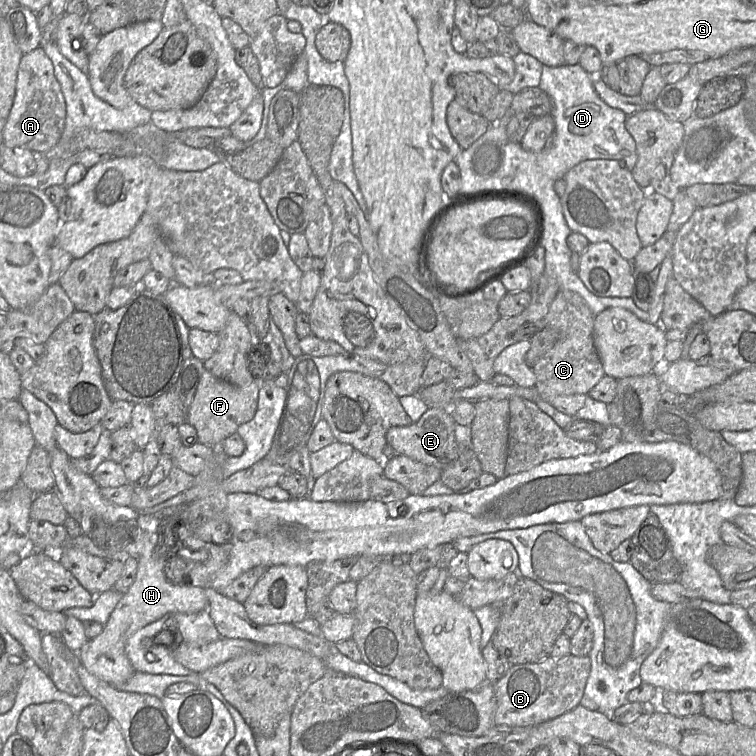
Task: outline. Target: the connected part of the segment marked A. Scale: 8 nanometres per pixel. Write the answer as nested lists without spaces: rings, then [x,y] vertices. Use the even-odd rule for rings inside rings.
[[[43,47],[23,55],[17,72],[14,102],[3,130],[5,147],[27,148],[37,155],[50,155],[65,128],[66,103]]]

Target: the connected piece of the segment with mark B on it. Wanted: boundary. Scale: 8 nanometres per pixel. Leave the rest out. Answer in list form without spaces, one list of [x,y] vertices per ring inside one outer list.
[[[571,653],[540,662],[512,665],[506,674],[494,682],[496,696],[495,725],[535,726],[556,718],[578,706],[591,670],[587,656]]]

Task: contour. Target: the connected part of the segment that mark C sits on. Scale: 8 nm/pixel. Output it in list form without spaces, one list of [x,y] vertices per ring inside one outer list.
[[[560,289],[547,314],[547,326],[560,332],[560,339],[532,367],[536,376],[535,389],[544,401],[570,394],[588,394],[605,375],[593,338],[595,315],[577,293]]]

